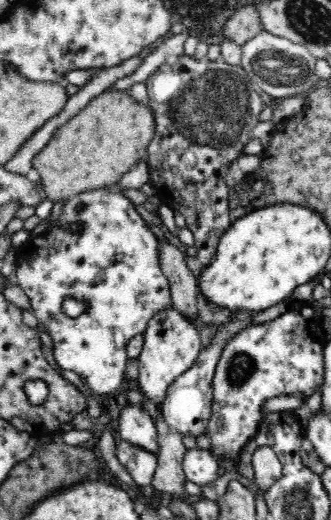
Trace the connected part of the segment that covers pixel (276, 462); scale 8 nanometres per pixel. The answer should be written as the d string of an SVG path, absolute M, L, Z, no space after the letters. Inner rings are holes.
M260 446L250 456L253 481L264 492L282 476L282 463L278 455L268 446Z

